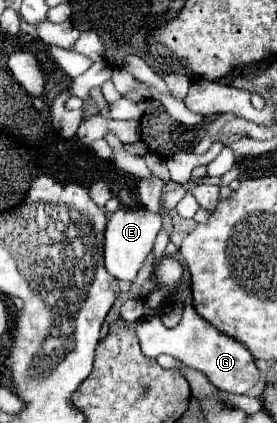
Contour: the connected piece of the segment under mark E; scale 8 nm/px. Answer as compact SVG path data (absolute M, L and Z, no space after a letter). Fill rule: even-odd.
M141 208L141 210L117 210L117 212L109 214L107 230L105 230L105 238L103 238L105 268L109 270L109 274L115 276L117 280L133 282L145 256L153 248L153 242L155 242L157 232L161 230L161 224L163 224L163 216L155 214L151 210L145 210L145 208Z

